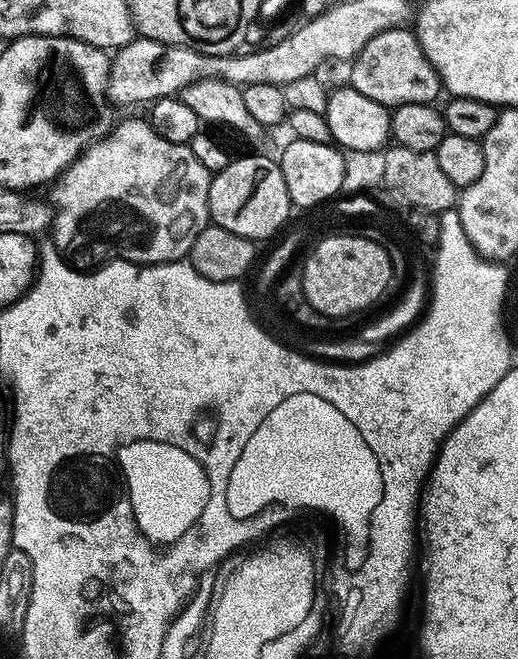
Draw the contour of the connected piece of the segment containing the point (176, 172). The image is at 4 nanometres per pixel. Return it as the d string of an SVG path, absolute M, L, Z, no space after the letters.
M147 119L124 120L121 124L119 121L111 132L107 132L101 140L95 140L89 148L85 149L80 157L66 171L61 172L51 185L52 200L50 199L50 204L54 211L51 213L50 233L52 232L52 236L50 236L50 243L56 247L56 251L64 257L65 261L77 270L95 270L105 264L111 264L114 260L125 260L141 266L170 264L173 260L184 260L188 251L194 246L194 238L198 238L198 234L202 234L202 230L207 228L210 223L208 195L212 177L213 173L208 172L206 166L202 166L202 162L198 162L198 158L194 158L189 145L166 142L166 138L162 138L162 134L155 132Z

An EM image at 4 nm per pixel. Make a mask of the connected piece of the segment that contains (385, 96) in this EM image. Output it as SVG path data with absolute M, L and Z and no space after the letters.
M407 27L388 28L380 32L351 61L352 80L350 87L366 98L391 110L399 104L431 104L442 92L440 76L426 58L415 31Z

